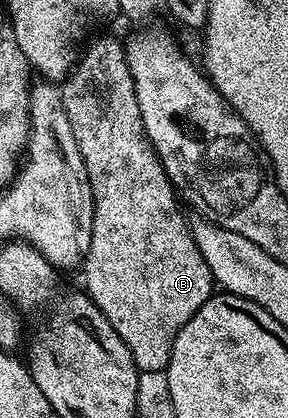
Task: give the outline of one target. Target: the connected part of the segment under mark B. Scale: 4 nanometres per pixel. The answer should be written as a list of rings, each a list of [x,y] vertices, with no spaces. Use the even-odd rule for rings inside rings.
[[[121,38],[119,40],[98,39],[87,51],[85,48],[73,70],[61,84],[60,90],[64,113],[68,113],[68,125],[72,125],[72,137],[76,137],[76,145],[80,145],[80,157],[84,157],[84,165],[88,169],[88,181],[92,185],[92,197],[94,198],[92,245],[88,245],[86,261],[80,268],[80,274],[86,278],[85,294],[89,295],[91,301],[98,306],[100,313],[104,313],[104,317],[108,317],[108,325],[112,325],[112,329],[116,329],[116,333],[120,333],[120,341],[124,341],[124,345],[128,345],[139,372],[165,372],[172,357],[172,345],[176,341],[176,333],[180,333],[180,329],[184,329],[184,325],[188,325],[188,321],[198,312],[200,305],[204,305],[210,300],[211,295],[215,294],[216,284],[208,269],[208,261],[204,261],[204,257],[200,257],[200,249],[196,249],[196,241],[190,232],[187,216],[182,216],[183,208],[176,198],[176,192],[169,177],[166,176],[164,165],[159,161],[158,154],[154,152],[154,146],[146,138],[146,130],[140,117],[140,105],[136,101],[136,85],[132,81],[132,73],[128,69],[123,40]]]

